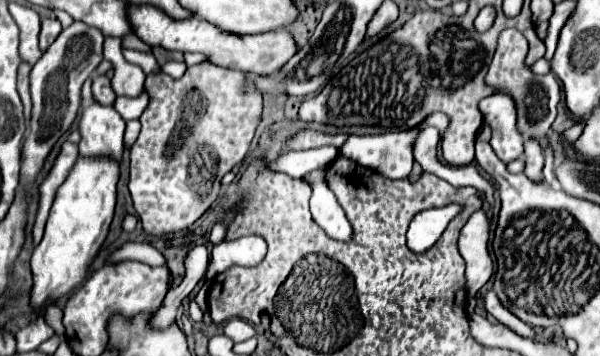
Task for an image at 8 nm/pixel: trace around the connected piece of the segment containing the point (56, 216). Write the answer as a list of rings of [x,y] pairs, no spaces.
[[[78,157],[66,181],[58,187],[44,239],[32,255],[32,307],[38,311],[46,299],[52,303],[70,295],[88,275],[88,267],[100,251],[116,207],[116,185],[120,179],[120,163],[112,157]]]

